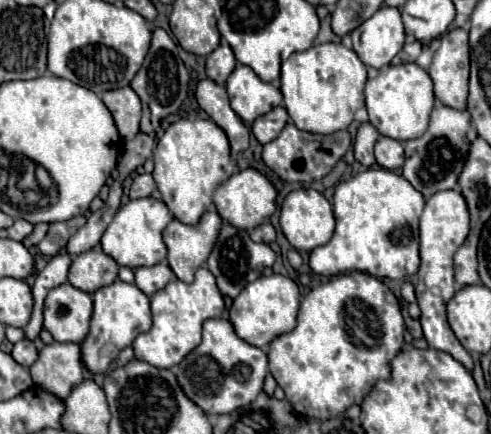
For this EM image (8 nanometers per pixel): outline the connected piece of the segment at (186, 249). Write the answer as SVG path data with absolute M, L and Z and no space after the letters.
M206 210L202 220L194 226L172 220L164 230L164 244L168 246L168 264L176 278L192 282L194 272L206 262L212 252L222 218L216 210Z

